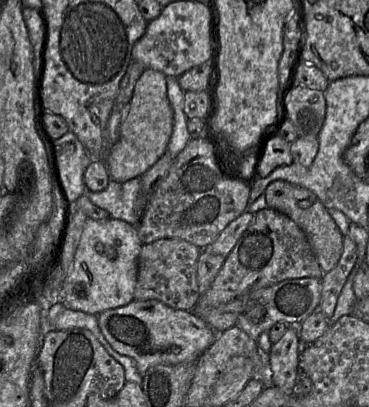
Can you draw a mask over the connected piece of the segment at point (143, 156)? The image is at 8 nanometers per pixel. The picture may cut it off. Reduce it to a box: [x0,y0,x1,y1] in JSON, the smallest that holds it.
[105,68,173,182]

